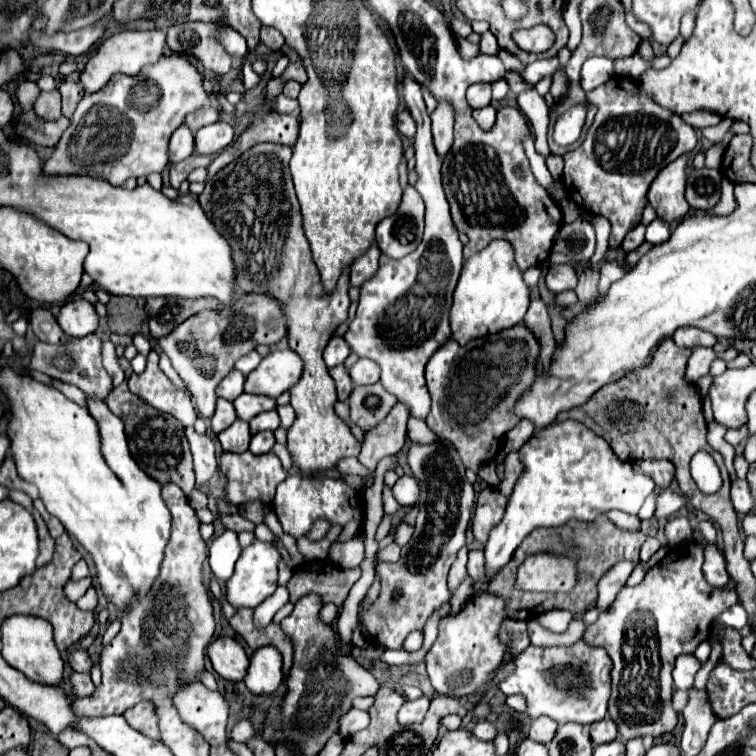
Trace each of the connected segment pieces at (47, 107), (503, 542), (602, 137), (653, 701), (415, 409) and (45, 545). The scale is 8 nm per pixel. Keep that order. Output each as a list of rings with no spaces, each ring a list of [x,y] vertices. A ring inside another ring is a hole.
[[[58,90],[42,92],[34,104],[34,112],[44,120],[58,120],[60,118],[60,94],[58,94]]]
[[[562,420],[536,430],[520,450],[532,452],[520,452],[524,472],[514,486],[502,522],[490,532],[490,538],[484,546],[484,576],[472,584],[472,592],[487,591],[488,582],[510,562],[518,544],[534,528],[562,526],[572,516],[576,520],[592,522],[596,516],[608,510],[622,510],[636,516],[644,500],[656,488],[650,476],[636,474],[632,464],[614,456],[606,440],[574,420]]]
[[[612,76],[606,84],[600,84],[594,88],[594,92],[588,92],[590,104],[598,108],[594,124],[590,126],[586,140],[576,148],[564,154],[564,174],[562,174],[562,186],[566,194],[582,206],[582,210],[590,214],[600,214],[610,220],[612,232],[610,232],[610,248],[618,248],[624,236],[640,224],[642,210],[648,204],[648,188],[662,166],[670,164],[674,158],[680,158],[684,154],[690,154],[698,142],[696,130],[686,124],[678,114],[658,106],[648,96],[636,92],[636,82],[626,76]]]
[[[696,542],[670,550],[658,566],[646,572],[638,586],[622,588],[610,608],[584,632],[586,644],[606,648],[614,662],[608,714],[616,722],[622,742],[646,734],[656,738],[674,730],[678,722],[670,704],[674,660],[680,654],[694,652],[710,636],[712,620],[738,604],[735,589],[718,590],[704,580],[702,554],[704,550]]]
[[[408,74],[402,80],[402,96],[418,126],[414,136],[416,170],[420,176],[416,190],[426,204],[424,238],[420,246],[402,260],[380,256],[380,268],[376,276],[364,282],[360,288],[356,318],[350,322],[344,340],[358,356],[370,358],[382,368],[382,386],[408,408],[410,416],[426,420],[430,412],[430,394],[424,380],[424,366],[430,356],[450,338],[448,312],[452,306],[452,292],[462,270],[462,242],[450,218],[448,200],[444,196],[442,160],[438,158],[432,142],[430,116],[424,106],[422,86]]]
[[[32,510],[32,516],[34,516],[34,520],[36,520],[38,540],[40,540],[40,556],[38,556],[38,560],[36,560],[36,566],[46,566],[46,562],[48,562],[48,560],[52,558],[52,554],[54,554],[54,538],[48,534],[46,524],[44,524],[42,516],[40,516],[36,510]]]

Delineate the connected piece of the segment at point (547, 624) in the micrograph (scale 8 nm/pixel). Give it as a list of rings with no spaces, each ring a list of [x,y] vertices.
[[[550,610],[544,612],[542,616],[536,616],[536,620],[540,622],[542,628],[550,630],[550,632],[564,632],[572,620],[572,612],[568,610]]]

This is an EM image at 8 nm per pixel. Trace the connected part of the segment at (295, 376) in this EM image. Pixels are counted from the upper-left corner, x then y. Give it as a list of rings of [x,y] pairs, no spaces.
[[[290,348],[274,350],[262,358],[260,366],[246,376],[244,392],[266,394],[278,398],[282,392],[292,388],[302,376],[302,360]]]

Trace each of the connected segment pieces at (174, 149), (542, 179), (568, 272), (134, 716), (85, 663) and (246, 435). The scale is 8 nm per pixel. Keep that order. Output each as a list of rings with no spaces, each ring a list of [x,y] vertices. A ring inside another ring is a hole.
[[[182,124],[170,138],[170,146],[168,146],[168,158],[170,162],[182,162],[184,158],[188,158],[194,152],[194,134],[190,132],[190,128],[186,124]]]
[[[528,136],[528,138],[524,140],[524,148],[526,148],[526,156],[528,156],[528,160],[530,160],[530,168],[532,168],[532,174],[534,174],[536,182],[550,192],[550,190],[552,190],[552,184],[554,184],[554,178],[550,176],[550,172],[548,172],[548,168],[546,168],[544,156],[540,156],[540,154],[536,152],[536,148],[534,148],[534,138],[532,138],[532,136]]]
[[[570,264],[550,266],[550,270],[546,274],[546,284],[554,294],[564,292],[564,290],[574,290],[576,282],[578,282],[578,276]]]
[[[140,702],[136,706],[132,706],[126,712],[126,722],[136,728],[138,732],[150,736],[150,738],[160,738],[158,732],[158,718],[154,712],[154,706],[150,702]]]
[[[86,650],[72,652],[70,658],[68,658],[68,662],[70,662],[72,670],[76,670],[76,672],[90,672],[90,668],[92,668],[92,660],[90,660],[90,656],[88,656]]]
[[[236,420],[230,428],[218,434],[218,440],[226,452],[246,452],[250,438],[252,434],[248,430],[248,422],[244,420]]]

